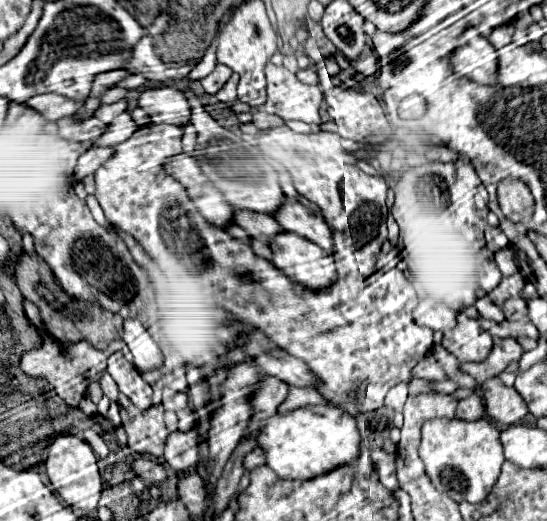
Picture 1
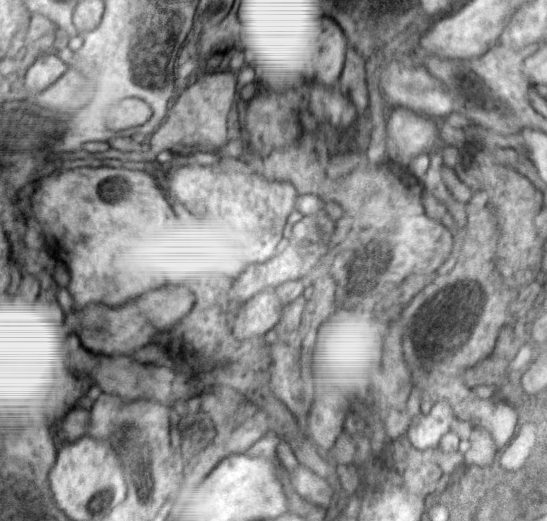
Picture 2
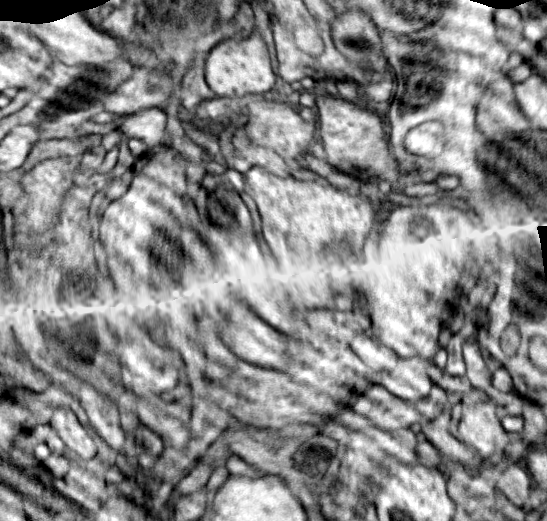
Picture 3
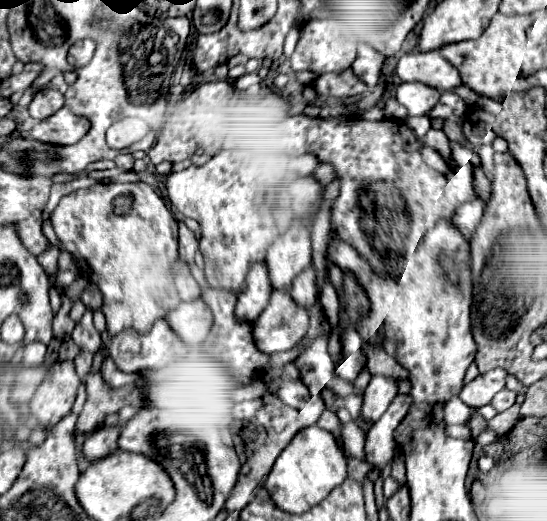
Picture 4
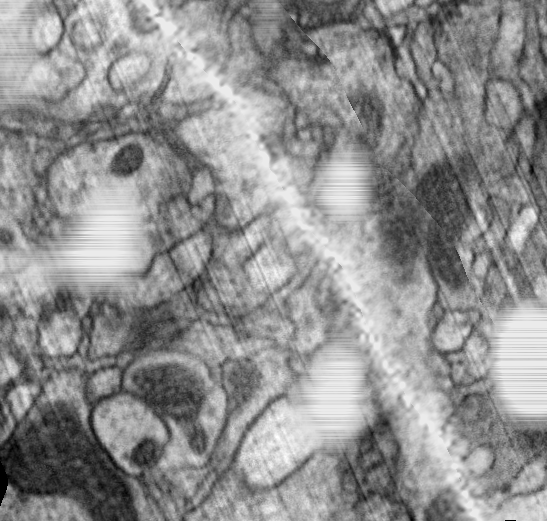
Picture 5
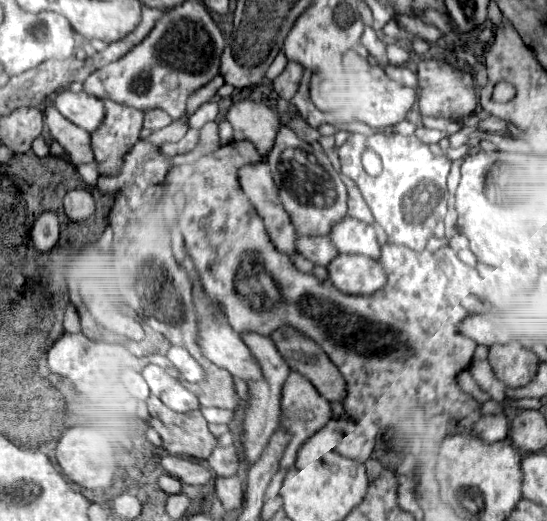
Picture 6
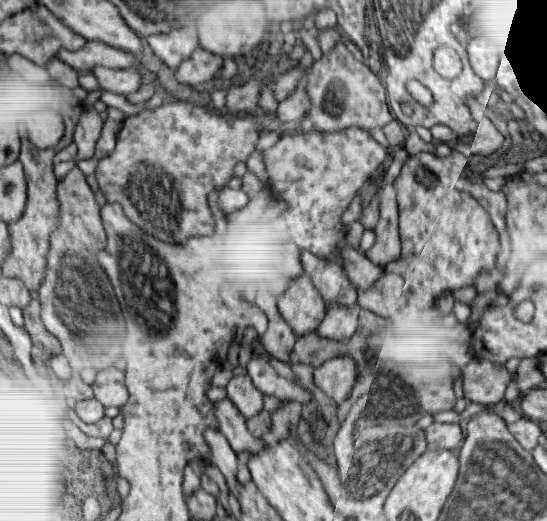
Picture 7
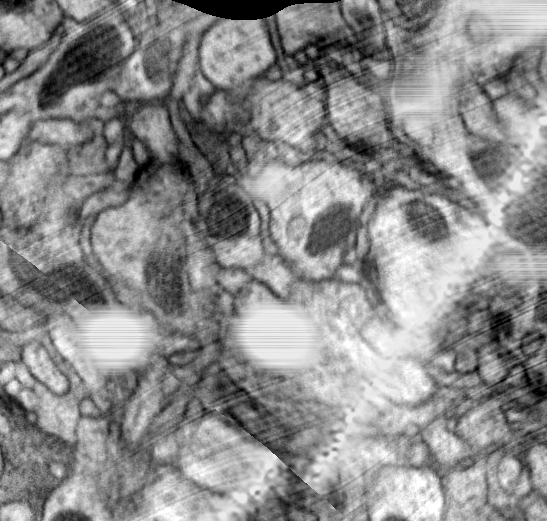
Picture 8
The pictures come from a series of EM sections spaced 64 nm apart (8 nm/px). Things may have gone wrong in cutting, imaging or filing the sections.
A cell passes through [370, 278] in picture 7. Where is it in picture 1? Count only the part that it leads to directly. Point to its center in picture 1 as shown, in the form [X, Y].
[435, 314]

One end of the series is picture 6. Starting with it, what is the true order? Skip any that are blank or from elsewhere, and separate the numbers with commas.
6, 1, 8, 3, 2, 4, 5, 7

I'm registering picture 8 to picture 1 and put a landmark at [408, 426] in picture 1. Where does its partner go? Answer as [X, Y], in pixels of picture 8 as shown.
[347, 471]

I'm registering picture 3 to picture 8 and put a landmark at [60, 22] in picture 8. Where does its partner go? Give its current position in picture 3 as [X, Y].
[48, 67]

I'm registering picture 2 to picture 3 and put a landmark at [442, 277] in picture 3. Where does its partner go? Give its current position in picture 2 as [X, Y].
[67, 220]

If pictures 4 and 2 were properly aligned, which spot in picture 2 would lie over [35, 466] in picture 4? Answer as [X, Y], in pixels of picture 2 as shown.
[14, 439]

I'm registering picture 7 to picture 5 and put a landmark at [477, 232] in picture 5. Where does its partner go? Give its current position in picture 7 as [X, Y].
[54, 327]

